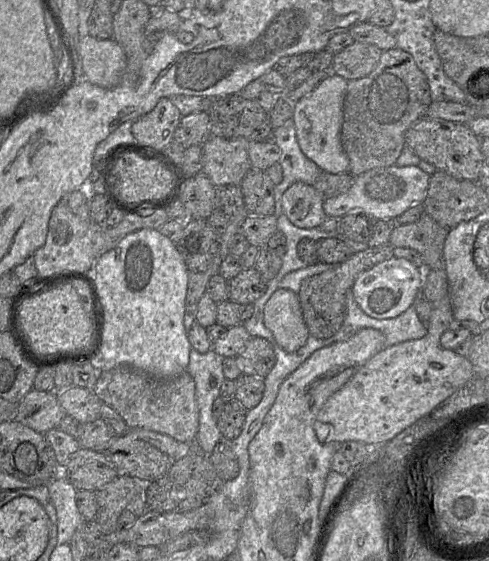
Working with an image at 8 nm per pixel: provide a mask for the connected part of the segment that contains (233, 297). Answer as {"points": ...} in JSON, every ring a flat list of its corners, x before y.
{"points":[[243,268,229,280,229,300,235,304,253,304,266,289,266,281,255,268]]}

